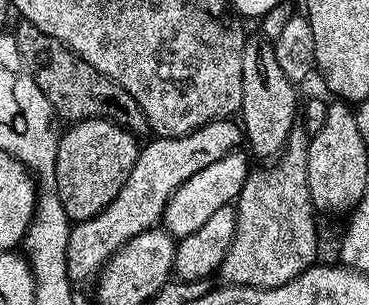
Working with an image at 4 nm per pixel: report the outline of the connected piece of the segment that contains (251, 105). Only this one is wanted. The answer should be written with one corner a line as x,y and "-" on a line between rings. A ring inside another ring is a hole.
250,35
244,47
244,67
242,68
242,108
240,124
245,144
250,144
249,152
259,157
259,162
270,163
286,146
288,135
296,123
296,112
300,107
300,96
295,82
284,75
280,63
276,60
274,46
261,36

